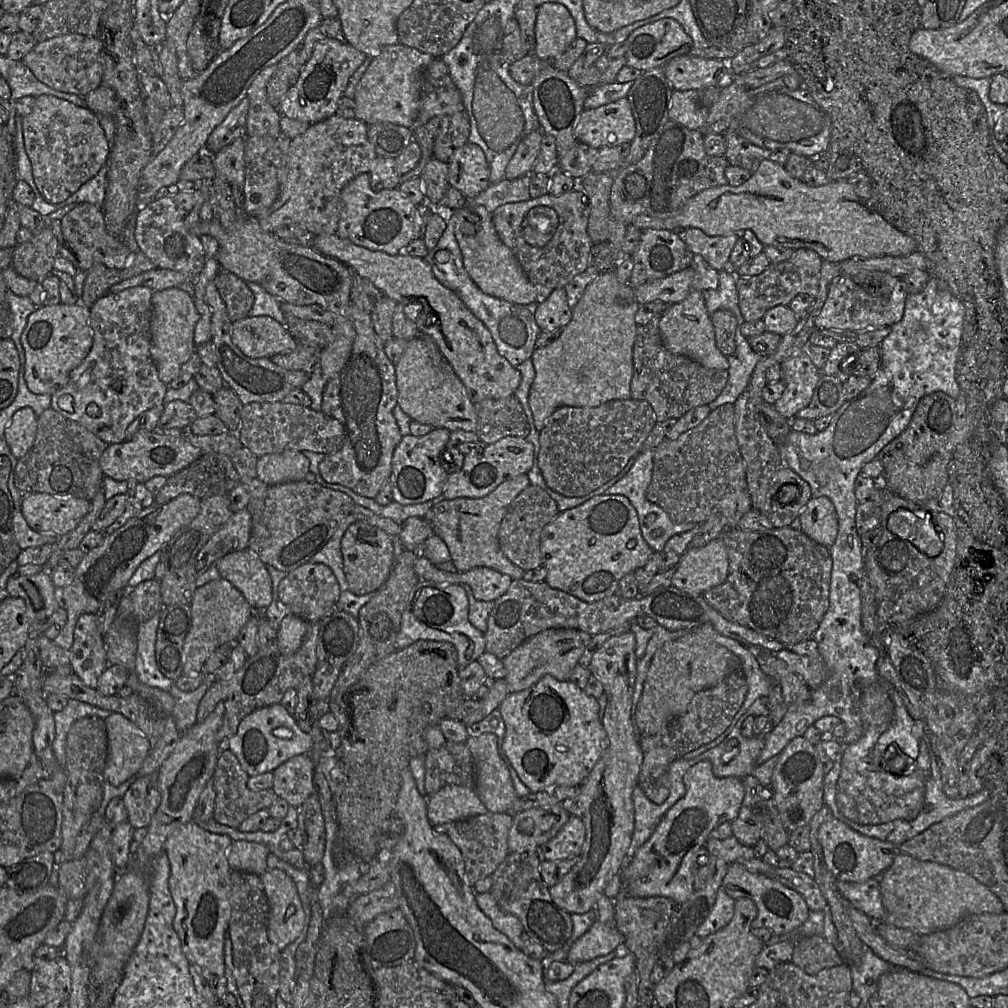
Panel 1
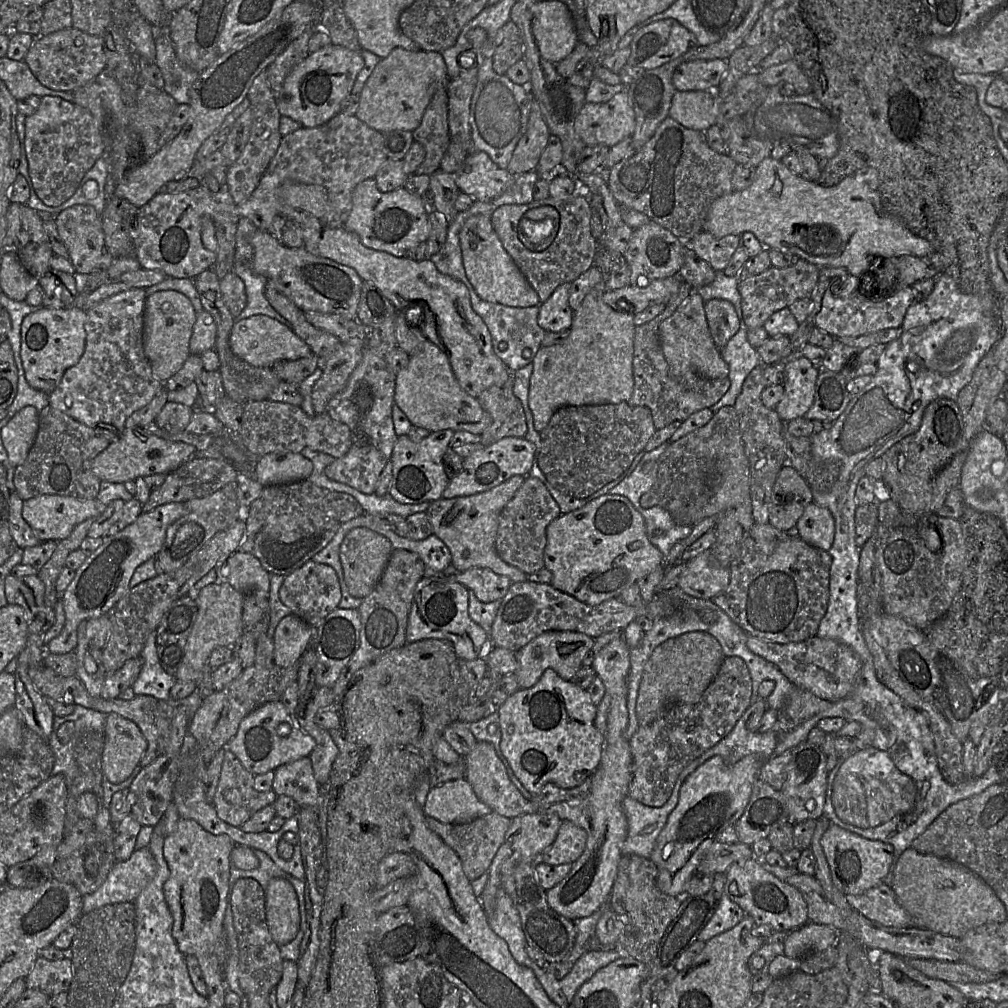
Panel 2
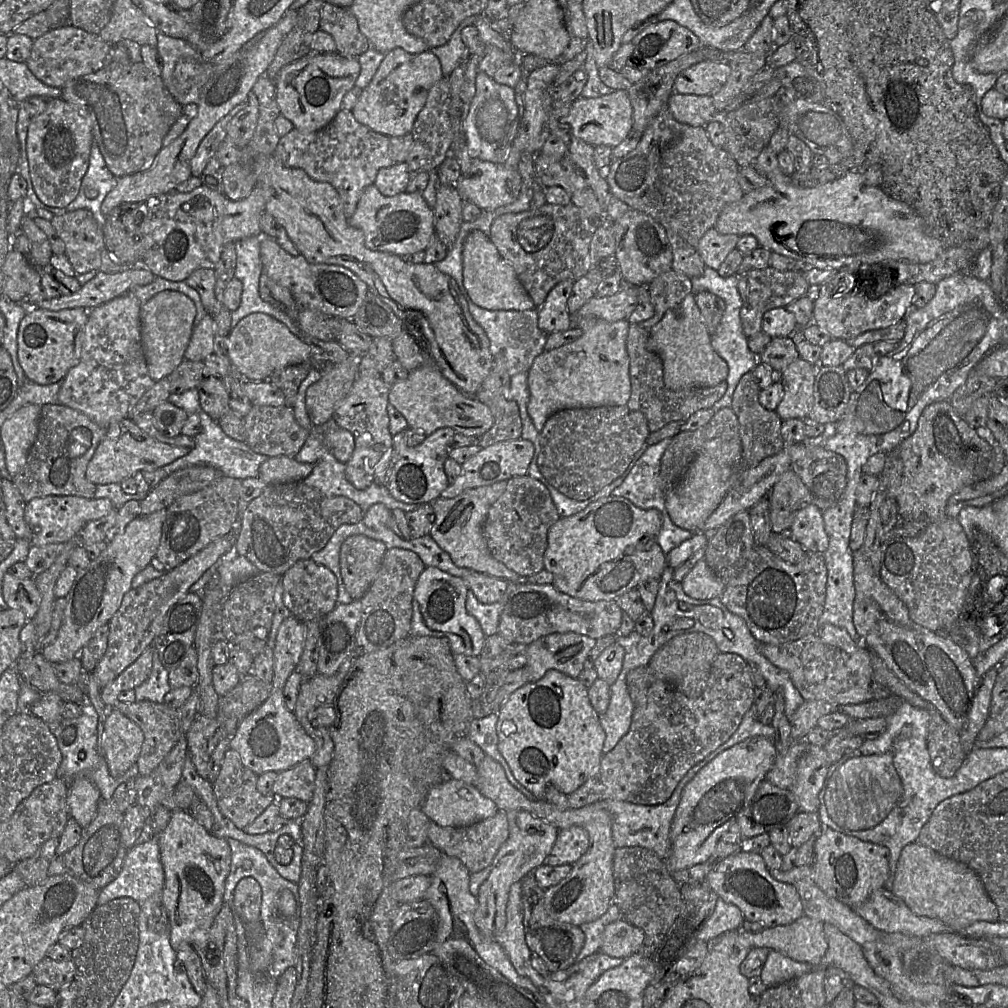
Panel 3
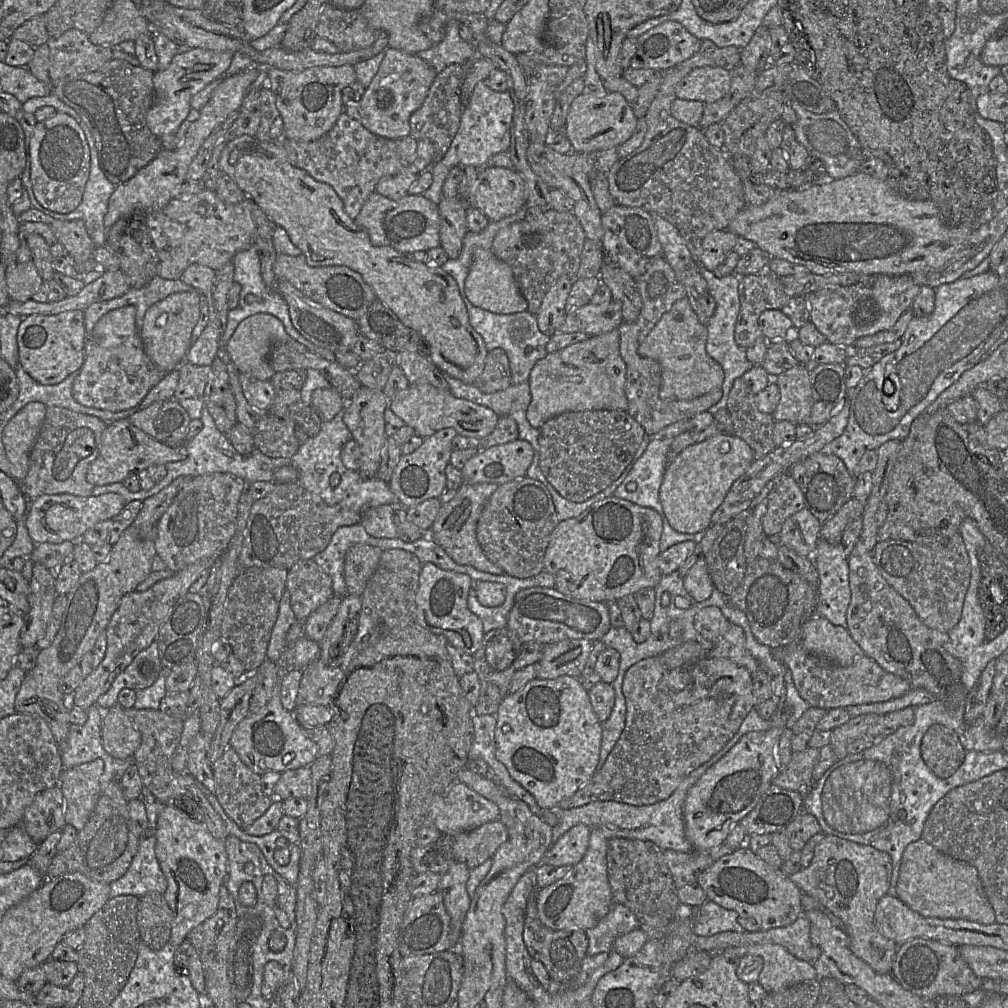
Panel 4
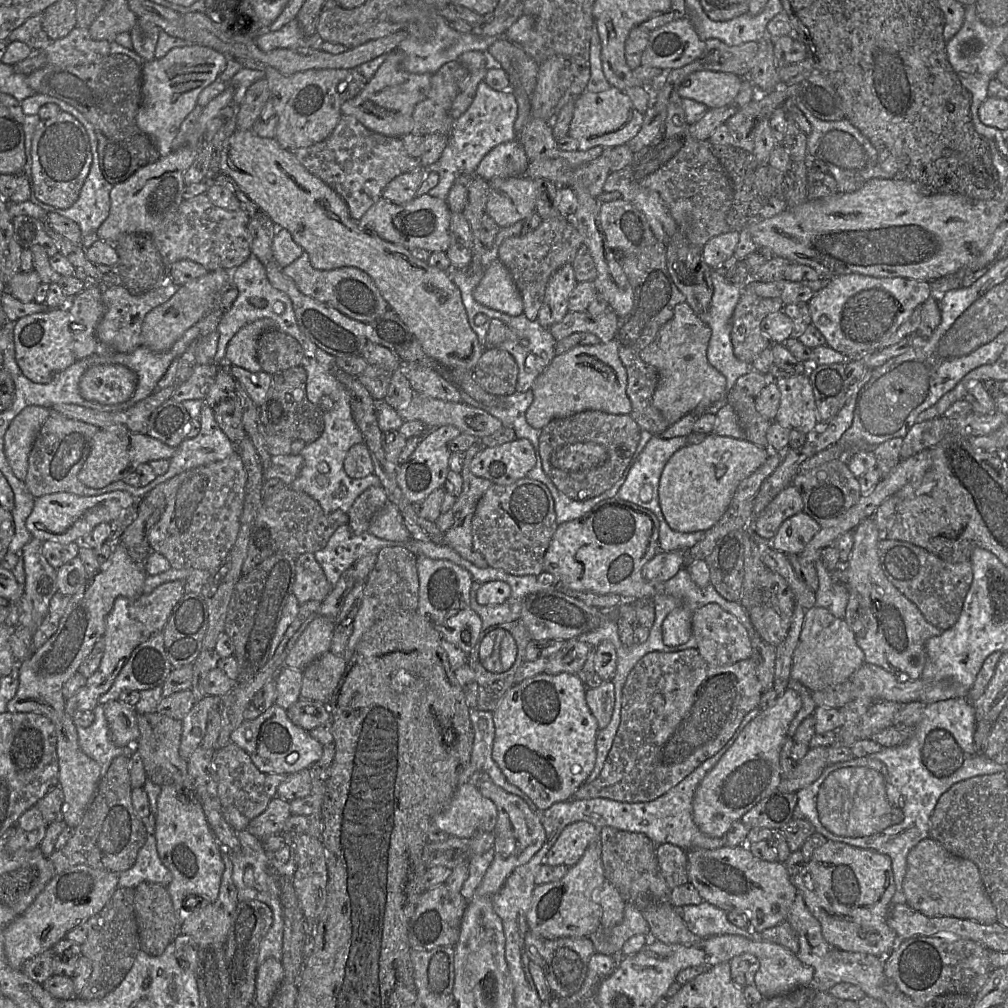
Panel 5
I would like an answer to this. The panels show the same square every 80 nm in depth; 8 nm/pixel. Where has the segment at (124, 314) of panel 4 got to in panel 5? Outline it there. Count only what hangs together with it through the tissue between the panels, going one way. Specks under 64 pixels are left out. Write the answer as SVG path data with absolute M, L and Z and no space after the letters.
M97 364L89 367L81 376L81 396L104 405L120 404L129 400L135 392L137 375L121 364Z

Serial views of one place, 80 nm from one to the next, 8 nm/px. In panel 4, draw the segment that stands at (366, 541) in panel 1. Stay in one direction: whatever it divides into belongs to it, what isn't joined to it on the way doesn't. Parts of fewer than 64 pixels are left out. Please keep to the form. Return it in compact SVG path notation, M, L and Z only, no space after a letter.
M355 544L345 556L344 578L348 595L361 596L374 574L382 554L378 547Z

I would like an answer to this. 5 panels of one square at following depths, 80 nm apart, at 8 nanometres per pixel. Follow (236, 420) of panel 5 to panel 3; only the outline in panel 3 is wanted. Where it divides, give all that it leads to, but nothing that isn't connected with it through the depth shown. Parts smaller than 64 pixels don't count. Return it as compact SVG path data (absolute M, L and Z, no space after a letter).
M204 378L198 386L198 394L201 409L216 421L231 410L229 394L220 378Z

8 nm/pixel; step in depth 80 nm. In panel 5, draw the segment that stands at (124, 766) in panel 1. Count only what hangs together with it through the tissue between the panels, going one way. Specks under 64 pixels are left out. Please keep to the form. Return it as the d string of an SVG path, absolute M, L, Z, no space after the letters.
M117 699L104 704L103 710L111 741L117 746L134 745L140 737L135 707Z

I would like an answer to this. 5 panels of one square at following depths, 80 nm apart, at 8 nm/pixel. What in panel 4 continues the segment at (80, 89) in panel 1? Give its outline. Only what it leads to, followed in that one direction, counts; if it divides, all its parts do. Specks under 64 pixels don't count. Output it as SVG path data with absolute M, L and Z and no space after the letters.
M73 27L60 36L49 37L45 43L35 48L27 67L38 80L50 86L69 75L97 71L113 58L111 47L93 44L89 35Z

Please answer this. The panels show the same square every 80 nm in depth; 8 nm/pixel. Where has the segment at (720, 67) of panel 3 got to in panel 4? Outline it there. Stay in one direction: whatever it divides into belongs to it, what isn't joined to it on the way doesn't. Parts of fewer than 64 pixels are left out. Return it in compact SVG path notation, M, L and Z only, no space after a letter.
M704 66L689 72L676 87L680 99L706 104L724 97L731 86L731 73L720 67Z

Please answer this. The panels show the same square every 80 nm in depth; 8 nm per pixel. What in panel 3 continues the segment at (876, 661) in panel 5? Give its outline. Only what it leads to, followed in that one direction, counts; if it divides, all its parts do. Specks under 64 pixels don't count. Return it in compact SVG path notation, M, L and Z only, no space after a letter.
M863 549L853 552L853 569L855 587L853 623L862 644L876 653L897 678L928 701L955 731L960 732L968 721L982 679L976 673L973 660L967 651L952 641L946 633L930 631L910 618L905 603L882 581L879 572L874 570Z

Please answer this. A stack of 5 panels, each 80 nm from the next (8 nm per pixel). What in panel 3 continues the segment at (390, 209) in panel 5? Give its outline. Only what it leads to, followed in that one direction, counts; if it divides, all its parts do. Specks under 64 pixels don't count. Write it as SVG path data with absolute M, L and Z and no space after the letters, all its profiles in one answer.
M375 184L367 186L358 201L355 213L348 223L363 231L365 246L403 257L426 250L435 237L434 212L422 194L402 192L395 196L382 195Z

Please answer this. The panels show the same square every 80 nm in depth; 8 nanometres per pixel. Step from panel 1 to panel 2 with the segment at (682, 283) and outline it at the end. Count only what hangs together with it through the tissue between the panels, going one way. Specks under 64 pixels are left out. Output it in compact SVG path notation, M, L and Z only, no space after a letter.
M676 275L663 279L652 280L647 286L625 286L618 290L605 291L604 303L619 312L636 315L649 306L666 304L678 293L684 282Z

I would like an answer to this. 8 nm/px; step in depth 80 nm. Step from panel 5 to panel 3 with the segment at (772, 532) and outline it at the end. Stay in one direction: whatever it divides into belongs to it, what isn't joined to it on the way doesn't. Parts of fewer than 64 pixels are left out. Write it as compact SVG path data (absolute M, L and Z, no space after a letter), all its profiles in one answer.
M789 469L774 484L768 495L773 533L787 533L799 510L812 503L812 495L799 476Z

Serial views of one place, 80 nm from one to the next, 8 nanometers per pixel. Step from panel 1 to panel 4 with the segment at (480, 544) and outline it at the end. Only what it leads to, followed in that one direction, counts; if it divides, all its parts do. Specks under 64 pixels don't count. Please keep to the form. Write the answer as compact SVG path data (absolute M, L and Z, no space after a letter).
M463 483L451 500L442 503L432 528L428 532L428 535L445 550L454 562L491 574L504 574L504 571L486 557L476 538L476 526L484 505L498 486L495 483Z

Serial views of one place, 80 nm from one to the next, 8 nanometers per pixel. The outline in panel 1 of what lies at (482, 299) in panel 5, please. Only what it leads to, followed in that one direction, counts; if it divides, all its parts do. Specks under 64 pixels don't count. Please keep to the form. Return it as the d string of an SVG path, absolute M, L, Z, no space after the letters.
M471 201L452 211L454 233L463 256L464 267L473 282L485 294L519 305L536 302L537 291L527 279L512 251L499 238L492 214Z

